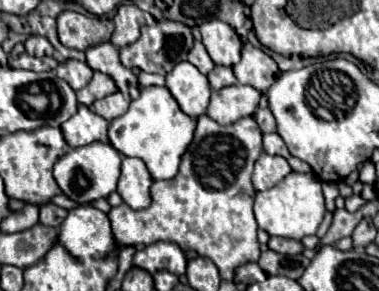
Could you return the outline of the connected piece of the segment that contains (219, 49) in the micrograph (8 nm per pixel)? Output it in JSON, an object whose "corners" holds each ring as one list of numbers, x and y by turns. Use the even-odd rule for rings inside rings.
{"corners":[[210,20,200,26,202,44,206,46,210,58,218,66,238,64,242,42,232,26,222,20]]}

